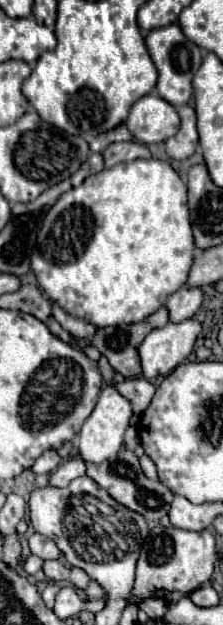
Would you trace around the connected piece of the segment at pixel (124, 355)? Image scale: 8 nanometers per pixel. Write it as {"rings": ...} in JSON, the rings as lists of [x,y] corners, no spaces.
{"rings":[[[159,307],[149,319],[133,325],[121,327],[101,327],[93,335],[91,343],[101,351],[103,357],[111,363],[111,367],[121,373],[125,379],[133,379],[141,375],[141,361],[137,347],[145,339],[145,335],[157,327],[165,327],[169,323],[169,313],[165,307]]]}

